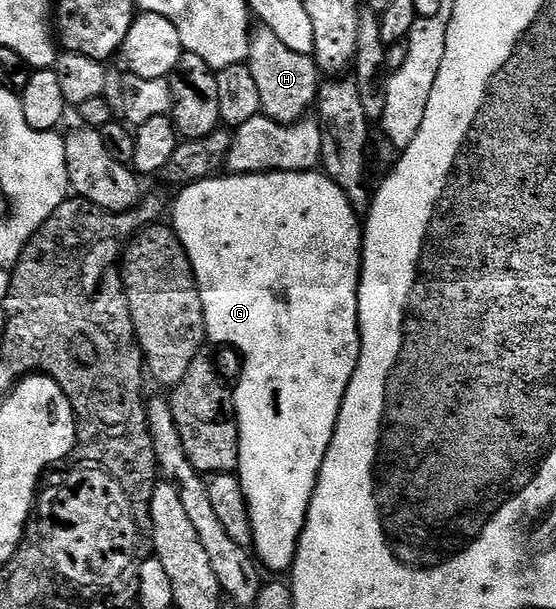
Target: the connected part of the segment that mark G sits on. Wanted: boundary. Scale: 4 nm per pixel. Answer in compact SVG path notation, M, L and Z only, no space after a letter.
M306 170L305 172L273 172L272 174L233 174L227 178L206 178L192 186L182 187L175 198L175 222L173 229L181 240L199 285L203 315L207 325L208 339L219 346L232 346L243 353L243 375L239 387L234 387L235 419L239 421L239 483L245 492L245 500L253 528L253 554L264 571L290 571L295 563L299 537L307 523L307 513L315 485L325 460L325 452L333 440L335 425L341 412L341 404L353 372L359 363L359 275L363 268L363 231L360 215L341 192L341 188L326 173Z

